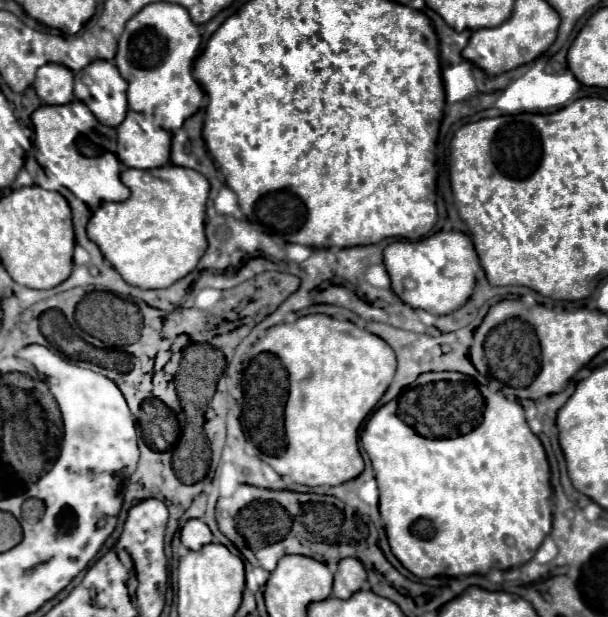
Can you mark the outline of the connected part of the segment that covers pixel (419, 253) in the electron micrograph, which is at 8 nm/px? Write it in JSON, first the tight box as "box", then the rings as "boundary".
{"box":[384,231,480,315],"boundary":[[[438,231],[422,241],[394,241],[384,249],[384,265],[392,277],[392,291],[404,303],[416,309],[424,309],[432,315],[448,315],[460,309],[472,295],[472,289],[476,283],[476,271],[480,269],[480,261],[478,261],[478,255],[470,237],[460,231]]]}

